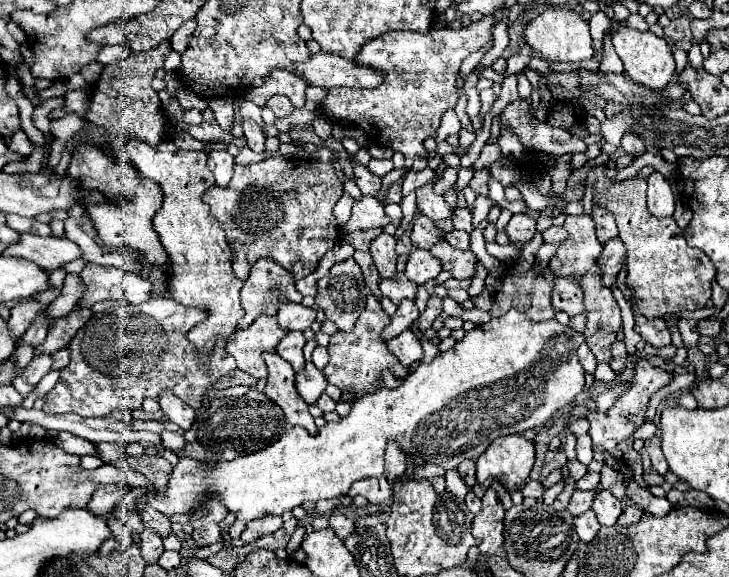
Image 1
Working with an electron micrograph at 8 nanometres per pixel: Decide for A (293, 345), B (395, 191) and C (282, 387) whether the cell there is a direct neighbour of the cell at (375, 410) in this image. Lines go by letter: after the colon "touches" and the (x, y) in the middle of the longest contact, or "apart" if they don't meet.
A: apart
B: apart
C: touches (305, 429)

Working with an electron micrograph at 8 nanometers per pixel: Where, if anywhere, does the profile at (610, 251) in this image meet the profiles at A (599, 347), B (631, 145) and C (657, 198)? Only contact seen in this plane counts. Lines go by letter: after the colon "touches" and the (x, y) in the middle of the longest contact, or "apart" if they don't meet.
A: touches (601, 269)
B: apart
C: apart

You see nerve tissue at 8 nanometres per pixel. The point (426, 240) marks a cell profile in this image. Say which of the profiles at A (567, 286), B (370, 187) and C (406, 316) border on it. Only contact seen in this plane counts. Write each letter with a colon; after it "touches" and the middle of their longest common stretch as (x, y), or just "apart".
A: apart
B: apart
C: apart

